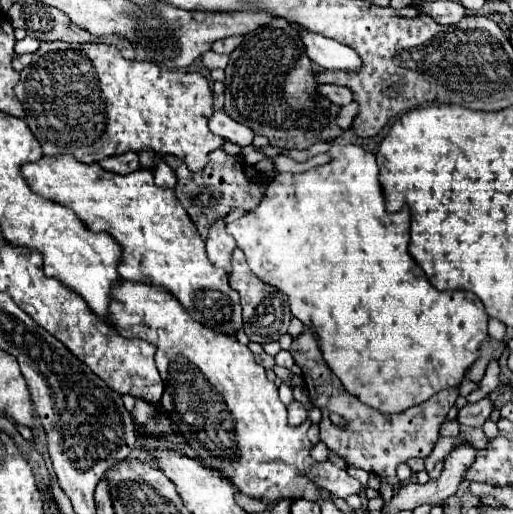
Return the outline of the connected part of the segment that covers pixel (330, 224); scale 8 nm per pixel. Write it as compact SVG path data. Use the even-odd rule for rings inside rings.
M333 144L327 152L331 156L331 162L315 166L301 174L277 174L273 182L269 182L267 192L263 194L259 206L251 212L247 212L243 218L227 224L227 232L235 238L237 246L243 250L247 264L251 266L251 272L259 276L265 284L271 284L285 292L289 296L289 308L293 316L297 316L305 326L309 326L321 346L323 358L327 360L327 366L335 370L335 376L343 382L343 386L355 394L363 404L373 406L375 410L381 410L385 414L395 414L401 410L407 410L409 406L421 404L429 400L433 394L437 394L443 388L459 386L463 380L465 370L477 360L479 356L479 344L487 336L487 322L489 316L483 310L483 304L475 294L469 292L439 292L427 282L427 276L423 274L421 266L411 258L407 244L409 244L409 208L401 208L399 212L387 212L387 200L379 182L379 168L375 162L373 152L365 152L361 146L349 144Z

